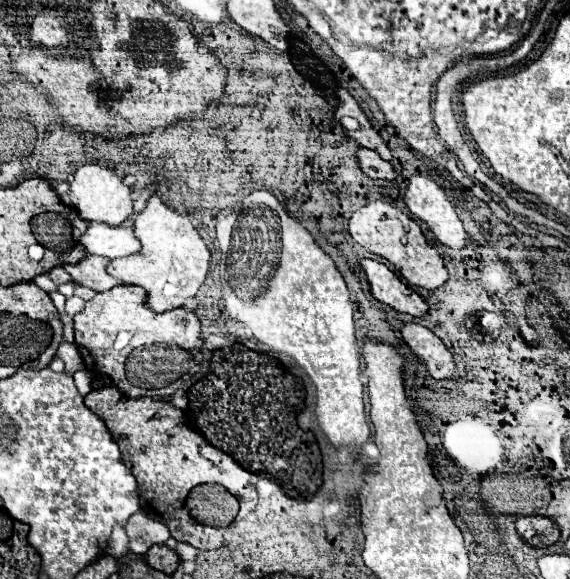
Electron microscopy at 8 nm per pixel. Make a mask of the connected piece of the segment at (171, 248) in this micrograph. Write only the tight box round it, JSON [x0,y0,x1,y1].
[106,197,210,313]

